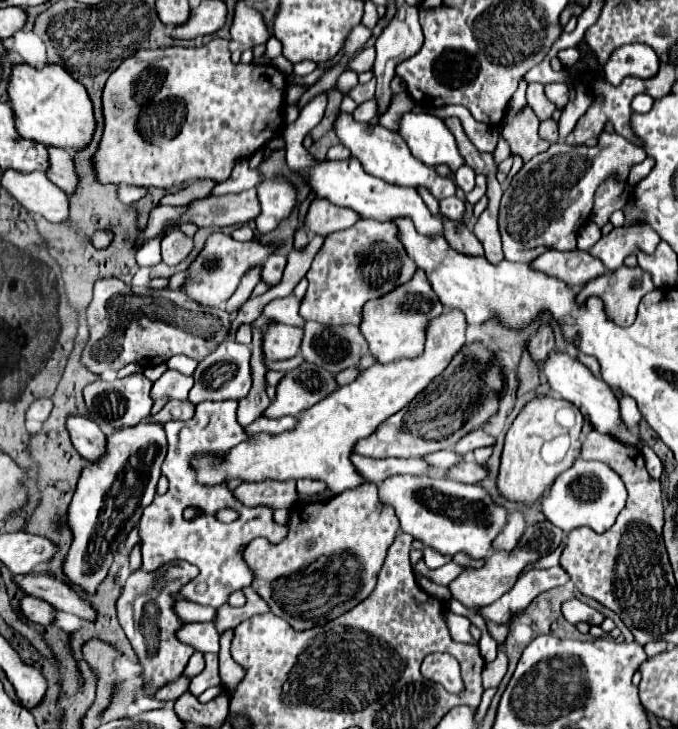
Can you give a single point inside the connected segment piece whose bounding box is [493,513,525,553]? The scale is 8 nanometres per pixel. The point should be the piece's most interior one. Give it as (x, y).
(515, 526)

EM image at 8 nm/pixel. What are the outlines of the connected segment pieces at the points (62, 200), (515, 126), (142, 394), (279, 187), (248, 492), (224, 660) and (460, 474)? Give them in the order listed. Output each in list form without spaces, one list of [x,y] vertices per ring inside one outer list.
[[[11,169],[3,171],[1,185],[27,211],[37,213],[51,223],[61,223],[69,215],[67,195],[59,187],[55,187],[41,171],[35,173],[21,173]]]
[[[525,107],[517,117],[505,117],[501,123],[501,135],[509,141],[511,153],[521,155],[523,161],[549,147],[549,143],[537,135],[537,125],[539,121],[531,107]]]
[[[131,373],[123,379],[115,379],[115,381],[105,381],[105,379],[97,379],[93,383],[89,383],[85,389],[83,389],[83,399],[85,399],[85,405],[87,405],[87,411],[89,411],[89,417],[97,423],[97,425],[111,425],[113,429],[119,429],[119,427],[131,427],[131,425],[137,425],[143,417],[147,417],[151,413],[151,397],[149,397],[149,391],[151,391],[151,381],[143,375],[143,373]]]
[[[277,177],[273,181],[265,181],[257,187],[261,213],[259,219],[255,219],[257,227],[267,233],[277,227],[277,223],[287,217],[295,205],[295,189],[291,183],[287,183],[283,177]]]
[[[263,481],[263,483],[241,483],[233,495],[245,507],[269,507],[289,509],[293,505],[295,481]]]
[[[228,630],[220,637],[219,675],[227,690],[233,690],[243,679],[245,670],[236,663],[230,653],[233,630]]]
[[[469,453],[455,467],[447,469],[445,475],[447,475],[447,479],[453,479],[453,481],[459,481],[459,483],[477,483],[485,477],[485,469],[483,469],[483,465],[475,463],[473,455]]]

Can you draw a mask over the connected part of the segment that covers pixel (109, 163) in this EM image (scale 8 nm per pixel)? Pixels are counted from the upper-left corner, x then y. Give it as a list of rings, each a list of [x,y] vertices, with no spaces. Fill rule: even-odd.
[[[213,39],[207,45],[201,47],[167,47],[167,49],[141,49],[137,51],[133,57],[127,57],[107,79],[105,89],[103,89],[103,135],[101,135],[101,143],[97,147],[97,153],[91,159],[93,165],[93,173],[97,177],[99,183],[107,185],[137,185],[137,187],[145,187],[145,189],[171,189],[171,187],[179,187],[187,181],[195,181],[195,179],[215,179],[215,181],[225,181],[231,175],[233,163],[237,159],[249,157],[253,155],[261,145],[265,145],[269,139],[257,139],[269,125],[275,127],[279,125],[279,119],[283,119],[283,115],[279,113],[281,105],[283,105],[283,95],[285,95],[285,77],[279,69],[275,69],[273,65],[233,65],[231,63],[231,53],[227,49],[227,41],[225,39]]]

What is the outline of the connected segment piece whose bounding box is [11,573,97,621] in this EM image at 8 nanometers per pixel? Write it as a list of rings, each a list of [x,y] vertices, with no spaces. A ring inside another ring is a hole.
[[[27,573],[27,575],[13,575],[11,579],[23,595],[39,597],[39,599],[47,601],[49,605],[53,605],[55,609],[73,613],[73,615],[89,619],[89,621],[93,621],[97,615],[87,599],[83,599],[79,593],[69,589],[63,581],[59,581],[55,577]]]

